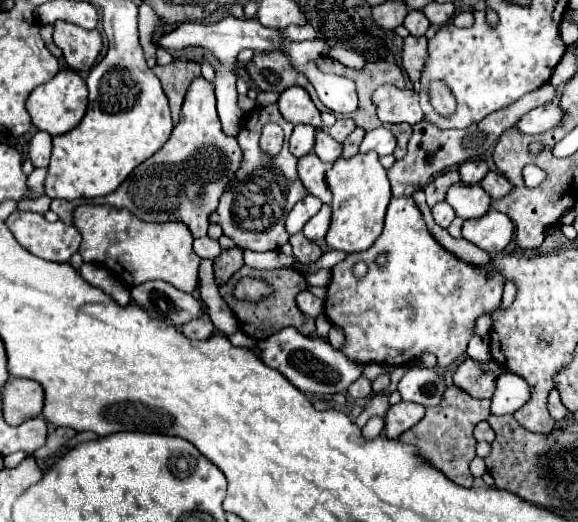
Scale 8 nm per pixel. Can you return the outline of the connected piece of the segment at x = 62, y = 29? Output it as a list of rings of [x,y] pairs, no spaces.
[[[55,21],[53,27],[53,41],[57,47],[61,47],[69,67],[75,71],[89,71],[103,47],[99,31],[87,31],[67,21]]]

